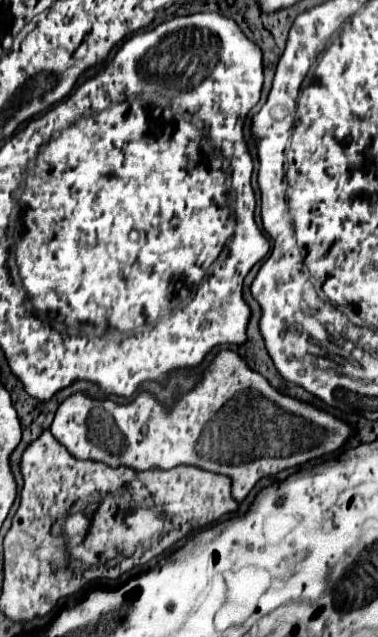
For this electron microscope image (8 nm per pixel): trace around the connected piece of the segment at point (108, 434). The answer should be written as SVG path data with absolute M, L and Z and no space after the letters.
M222 350L214 358L210 368L204 372L204 382L184 394L172 410L166 410L148 392L136 396L128 404L114 404L112 400L94 400L84 394L72 394L58 406L50 432L62 446L66 446L66 450L72 452L76 460L94 460L110 468L126 466L134 472L196 466L214 474L224 474L232 480L232 498L236 502L242 502L260 478L330 454L354 434L350 424L274 390L264 376L252 372L244 358L230 350Z

